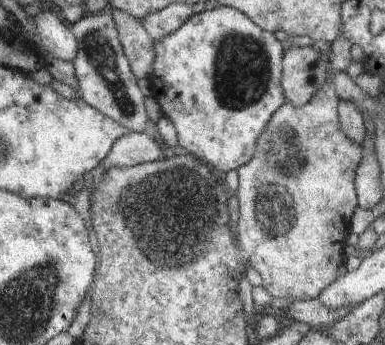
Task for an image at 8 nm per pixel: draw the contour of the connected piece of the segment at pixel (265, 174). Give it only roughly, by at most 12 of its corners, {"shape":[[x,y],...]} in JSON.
{"shape":[[326,83],[236,169],[238,247],[273,298],[336,280],[363,146]]}

